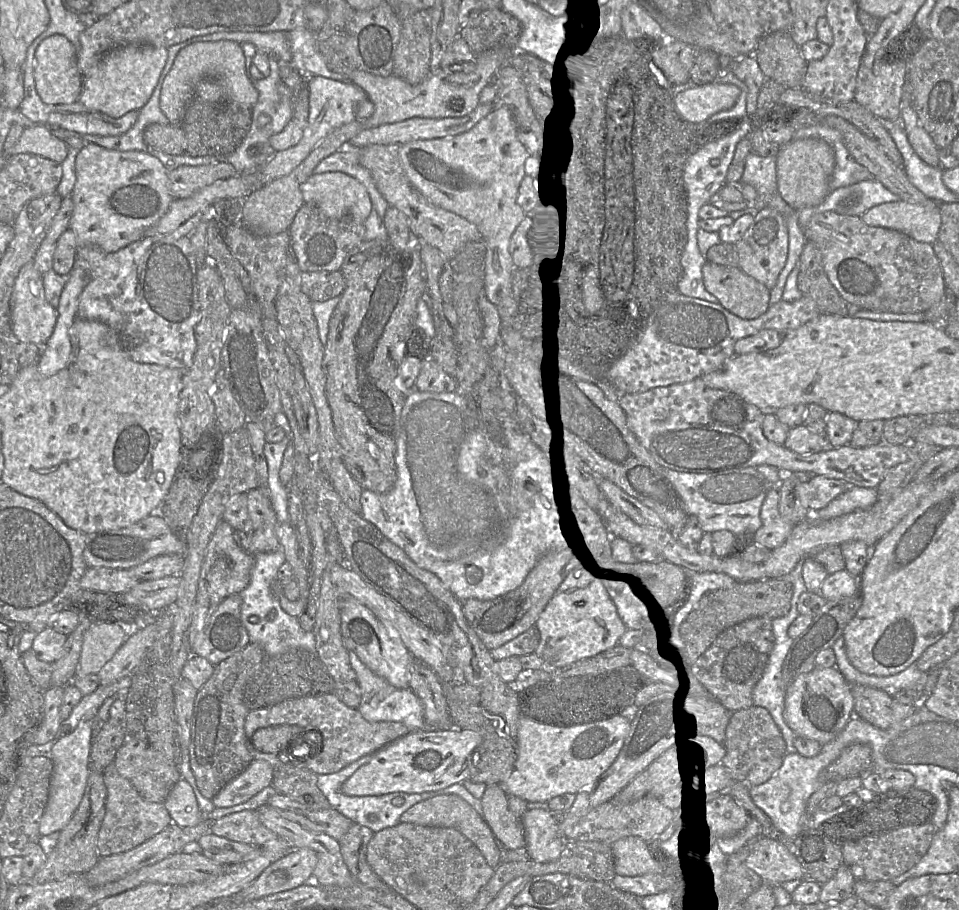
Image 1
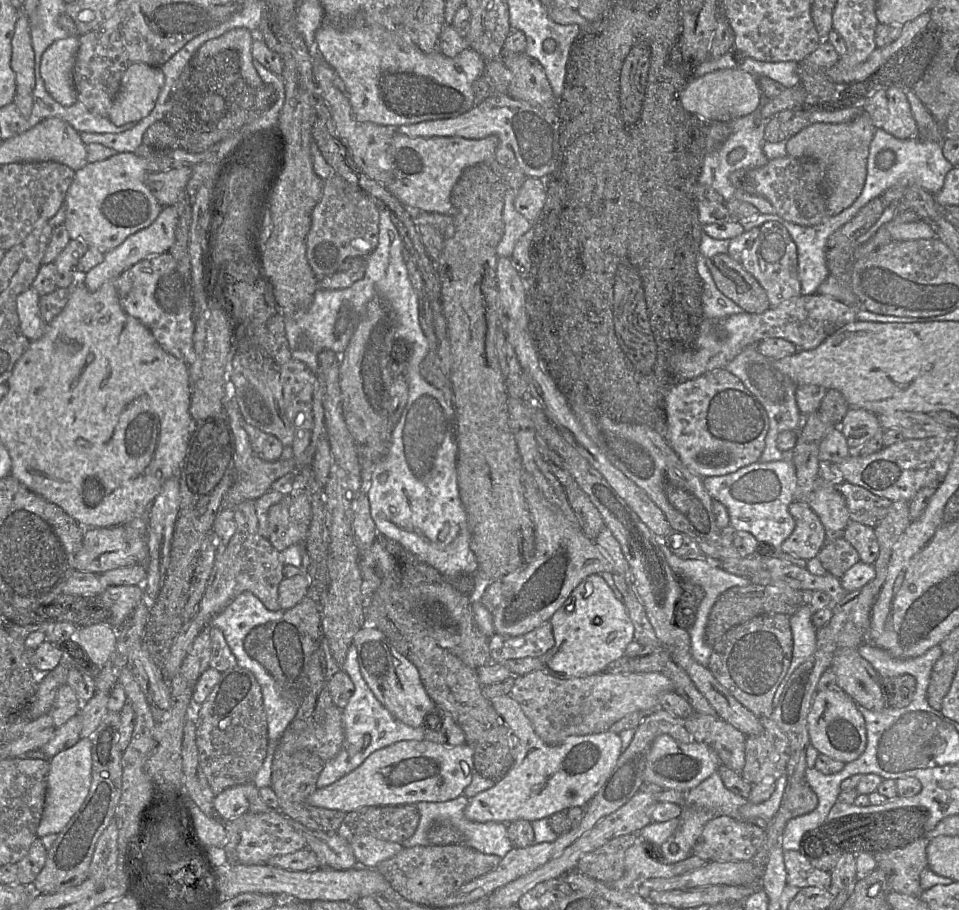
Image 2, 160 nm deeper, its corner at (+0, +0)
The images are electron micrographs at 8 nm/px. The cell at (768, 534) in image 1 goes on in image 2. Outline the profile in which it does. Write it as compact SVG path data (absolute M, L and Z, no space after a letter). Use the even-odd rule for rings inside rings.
M792 502L789 512L795 520L795 528L780 550L806 561L817 557L827 542L826 530L820 519L805 502Z

